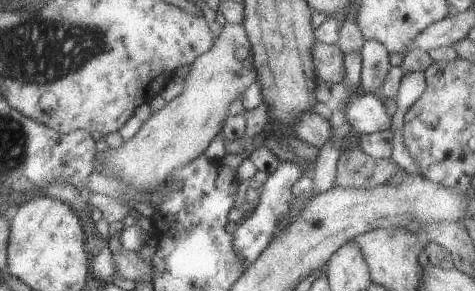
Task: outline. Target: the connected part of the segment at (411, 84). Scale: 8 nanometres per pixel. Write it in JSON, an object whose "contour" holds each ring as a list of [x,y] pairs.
{"contour":[[[424,71],[404,74],[400,81],[400,88],[396,95],[397,111],[393,116],[393,128],[402,128],[404,114],[410,105],[426,90],[426,76]]]}

